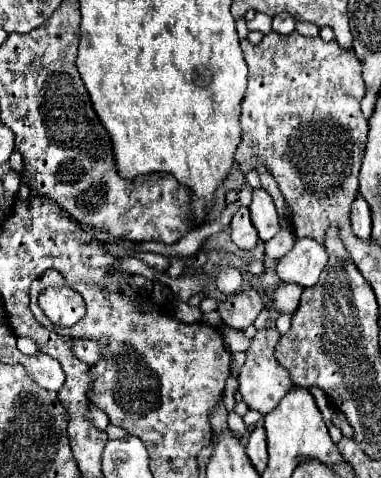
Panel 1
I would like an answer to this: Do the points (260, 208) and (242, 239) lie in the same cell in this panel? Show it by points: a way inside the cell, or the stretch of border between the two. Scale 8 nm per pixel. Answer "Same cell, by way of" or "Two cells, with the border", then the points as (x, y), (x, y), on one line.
Two cells, with the border (249, 207), (251, 221), (254, 225), (254, 228), (256, 228), (256, 230), (258, 231), (260, 244)

